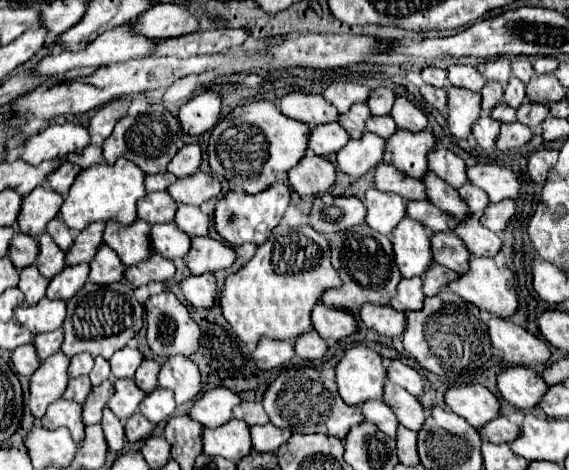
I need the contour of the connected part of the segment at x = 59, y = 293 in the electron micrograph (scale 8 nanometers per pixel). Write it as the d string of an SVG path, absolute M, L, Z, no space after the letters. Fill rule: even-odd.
M77 264L77 266L67 266L59 272L59 276L53 276L47 286L47 298L59 298L59 300L69 300L77 290L83 288L87 282L89 274L89 264Z

